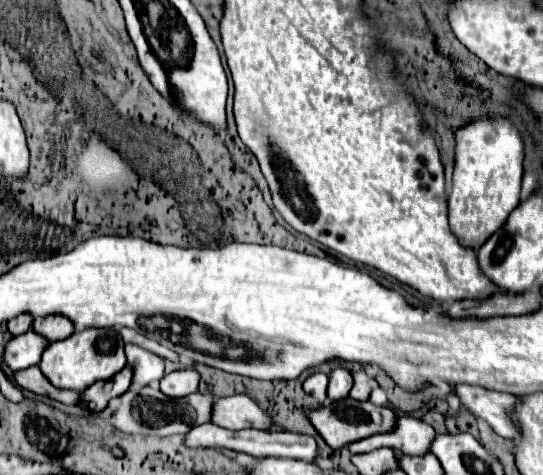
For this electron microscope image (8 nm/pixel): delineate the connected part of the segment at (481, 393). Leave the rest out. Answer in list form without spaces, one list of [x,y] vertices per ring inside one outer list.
[[[469,384],[453,386],[453,394],[459,398],[461,408],[475,414],[477,418],[487,420],[499,436],[513,438],[517,434],[515,424],[507,416],[507,412],[511,410],[511,406],[517,400],[513,394],[485,390],[485,388],[469,386]]]

